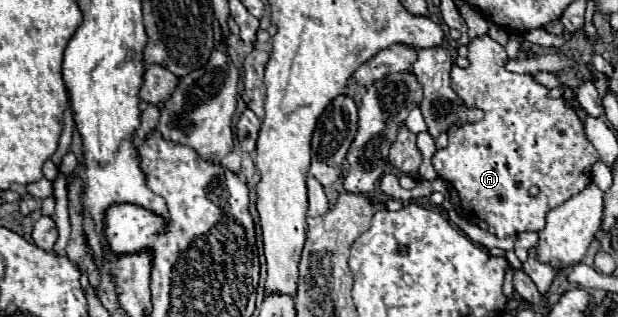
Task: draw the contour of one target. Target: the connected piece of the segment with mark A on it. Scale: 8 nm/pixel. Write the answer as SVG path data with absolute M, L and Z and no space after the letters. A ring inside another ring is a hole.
M489 35L477 37L469 43L467 59L467 69L451 71L451 89L467 105L483 109L485 117L467 127L453 127L447 149L433 155L433 167L457 189L469 223L499 239L519 231L541 231L547 211L591 183L591 167L601 157L563 99L551 99L549 89L535 83L531 75L505 69L509 57L503 45ZM531 185L539 187L537 197L529 195Z

